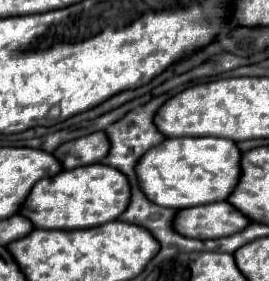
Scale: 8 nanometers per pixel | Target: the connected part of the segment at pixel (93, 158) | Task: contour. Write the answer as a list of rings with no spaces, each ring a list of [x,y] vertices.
[[[103,131],[73,139],[63,143],[61,147],[55,149],[55,157],[61,161],[63,169],[75,169],[81,165],[93,165],[107,155],[111,149],[111,143],[107,143],[107,135]]]

